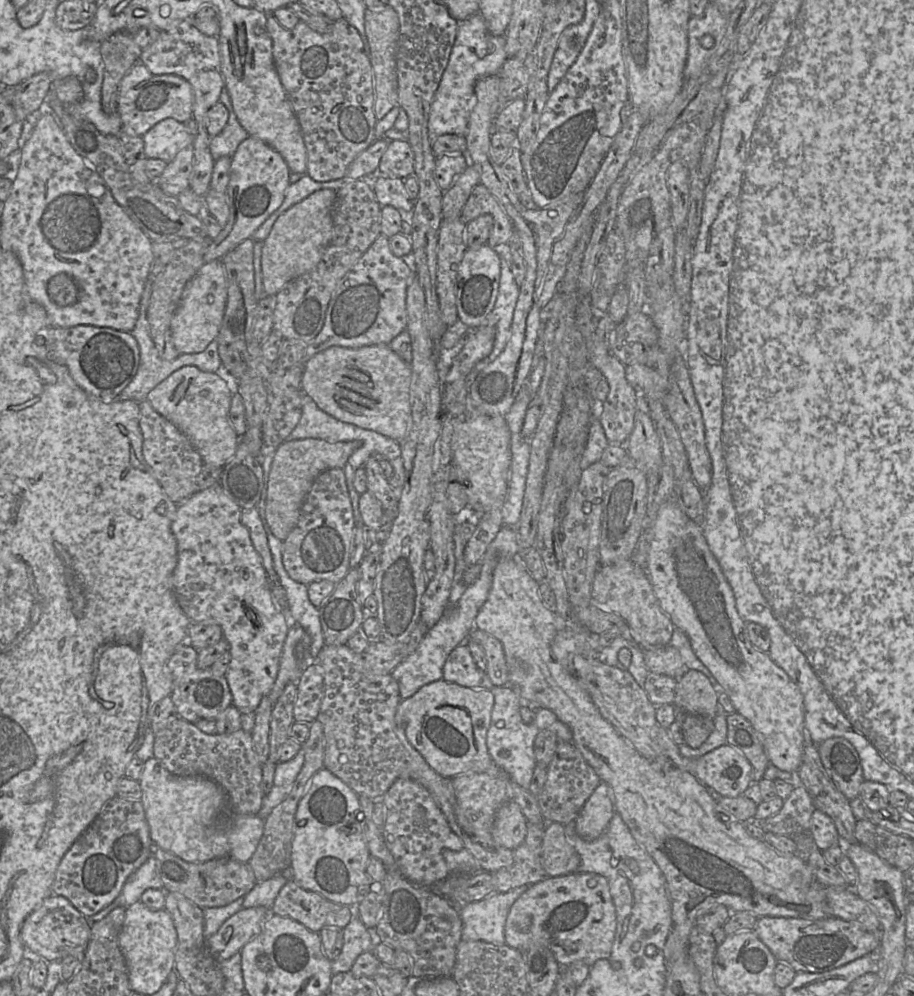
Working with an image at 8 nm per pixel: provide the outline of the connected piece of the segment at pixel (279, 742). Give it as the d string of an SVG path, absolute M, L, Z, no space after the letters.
M289 683L283 689L273 705L270 719L269 749L271 750L271 760L279 763L278 756L281 746L290 738L289 732L295 722L293 707L297 697L297 687L295 683Z

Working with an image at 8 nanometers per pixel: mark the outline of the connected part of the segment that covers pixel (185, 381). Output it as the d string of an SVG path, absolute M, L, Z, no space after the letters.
M183 366L180 369L173 372L170 376L168 376L165 380L160 382L157 386L155 386L147 395L146 400L151 404L151 406L164 418L172 422L176 425L189 439L190 443L194 447L194 449L200 454L202 459L209 465L214 467L223 467L235 454L238 444L240 442L241 437L239 437L229 420L229 409L231 403L232 394L236 392L235 390L231 390L227 382L220 377L217 373L213 372L203 372L199 370L196 366Z

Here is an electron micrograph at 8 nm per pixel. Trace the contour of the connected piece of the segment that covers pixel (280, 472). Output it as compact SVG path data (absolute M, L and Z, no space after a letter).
M322 439L286 440L275 451L265 499L266 520L273 535L284 541L297 524L303 503L316 477L327 469L344 468L361 442L330 443Z

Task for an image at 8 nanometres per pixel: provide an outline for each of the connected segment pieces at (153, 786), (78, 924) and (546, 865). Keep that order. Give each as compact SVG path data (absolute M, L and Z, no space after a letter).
M152 757L144 762L139 784L154 847L193 863L224 857L249 862L263 835L264 819L230 815L226 793L215 781L204 776L174 775Z
M50 895L24 920L20 937L26 949L47 962L83 953L91 934L91 923L65 897Z
M546 822L542 843L542 866L550 877L578 873L581 857L568 842L564 825Z

